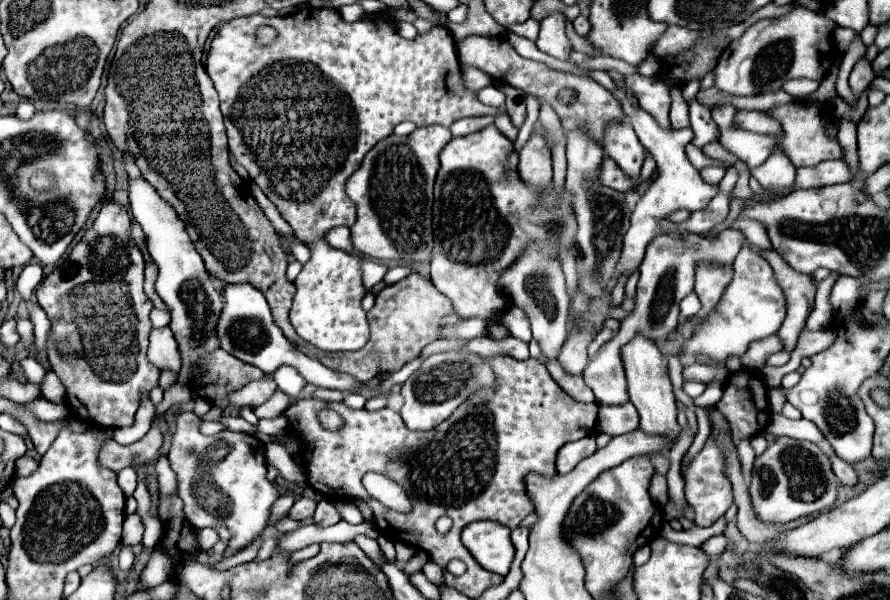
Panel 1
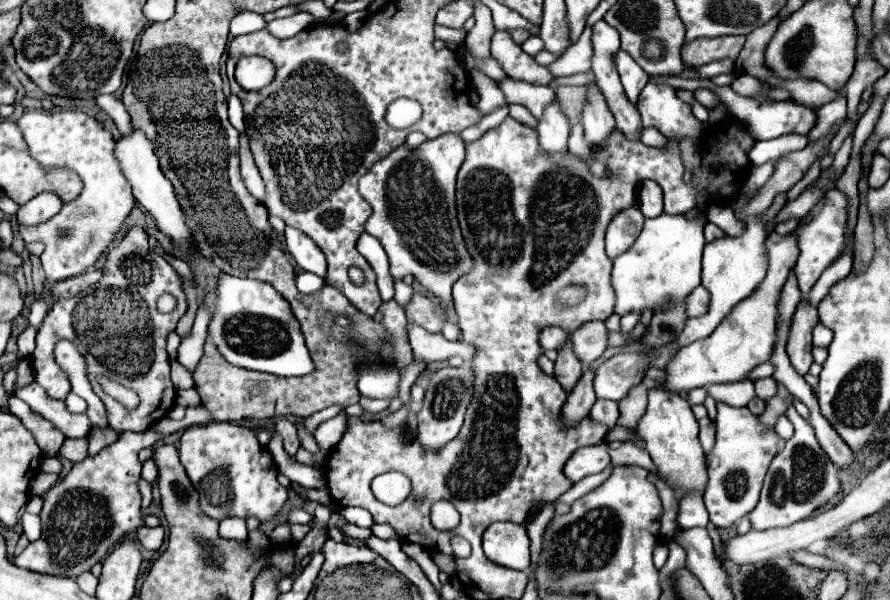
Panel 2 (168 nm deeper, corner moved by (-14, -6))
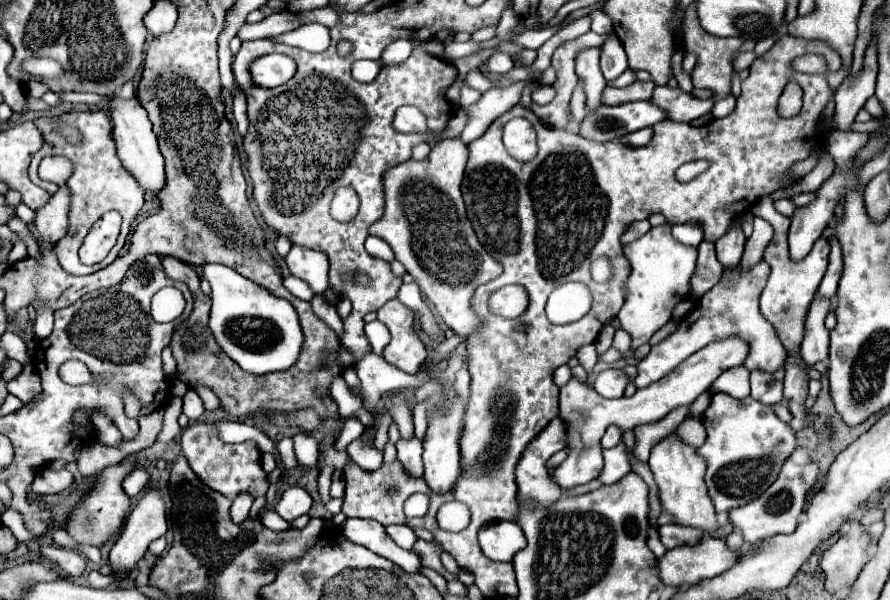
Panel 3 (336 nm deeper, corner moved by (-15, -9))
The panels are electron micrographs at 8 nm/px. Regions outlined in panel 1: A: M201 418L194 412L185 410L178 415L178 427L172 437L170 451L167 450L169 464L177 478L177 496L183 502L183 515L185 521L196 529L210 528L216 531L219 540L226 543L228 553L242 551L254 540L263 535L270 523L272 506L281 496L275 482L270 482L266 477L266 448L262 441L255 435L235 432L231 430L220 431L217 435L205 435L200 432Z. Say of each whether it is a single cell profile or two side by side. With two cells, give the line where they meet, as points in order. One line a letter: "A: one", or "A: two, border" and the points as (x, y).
A: one

